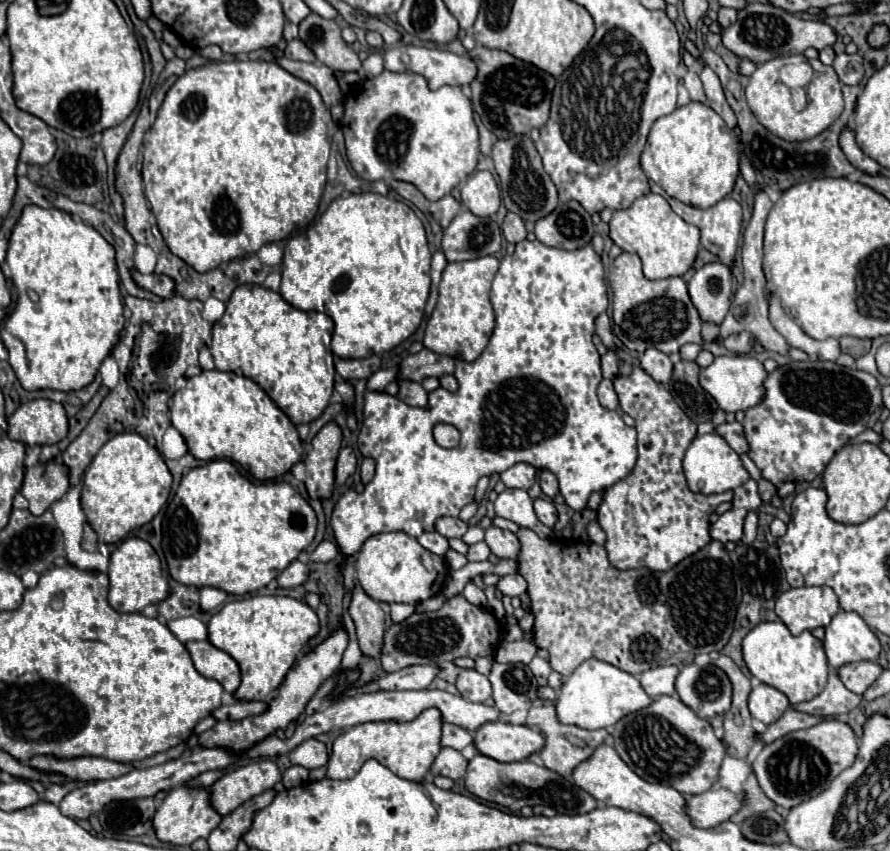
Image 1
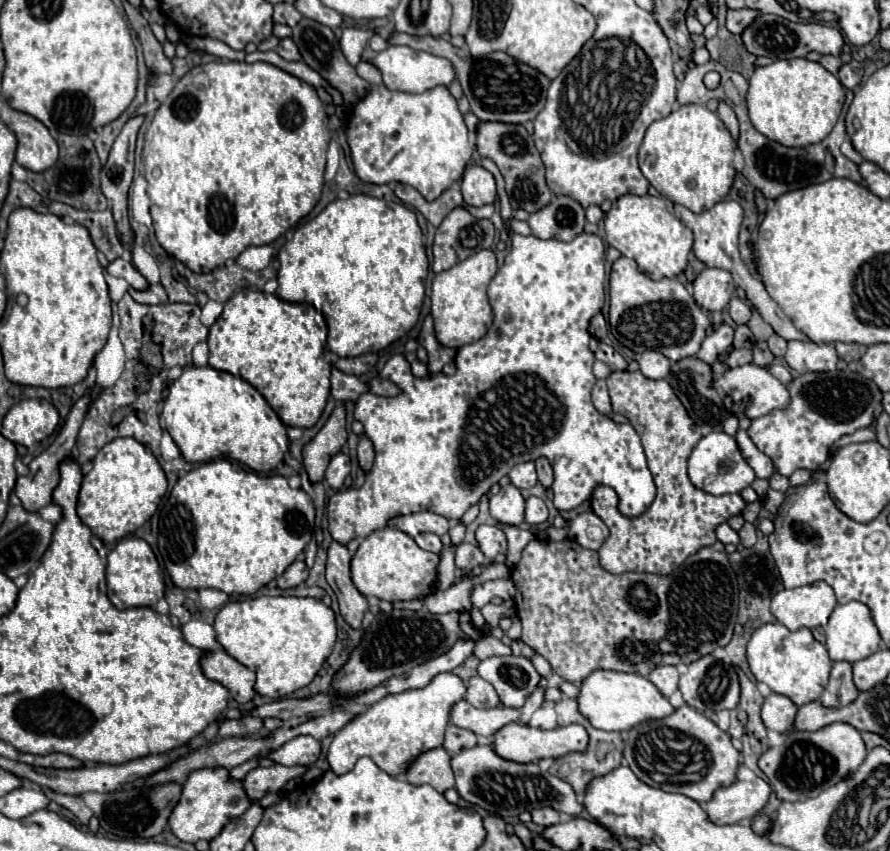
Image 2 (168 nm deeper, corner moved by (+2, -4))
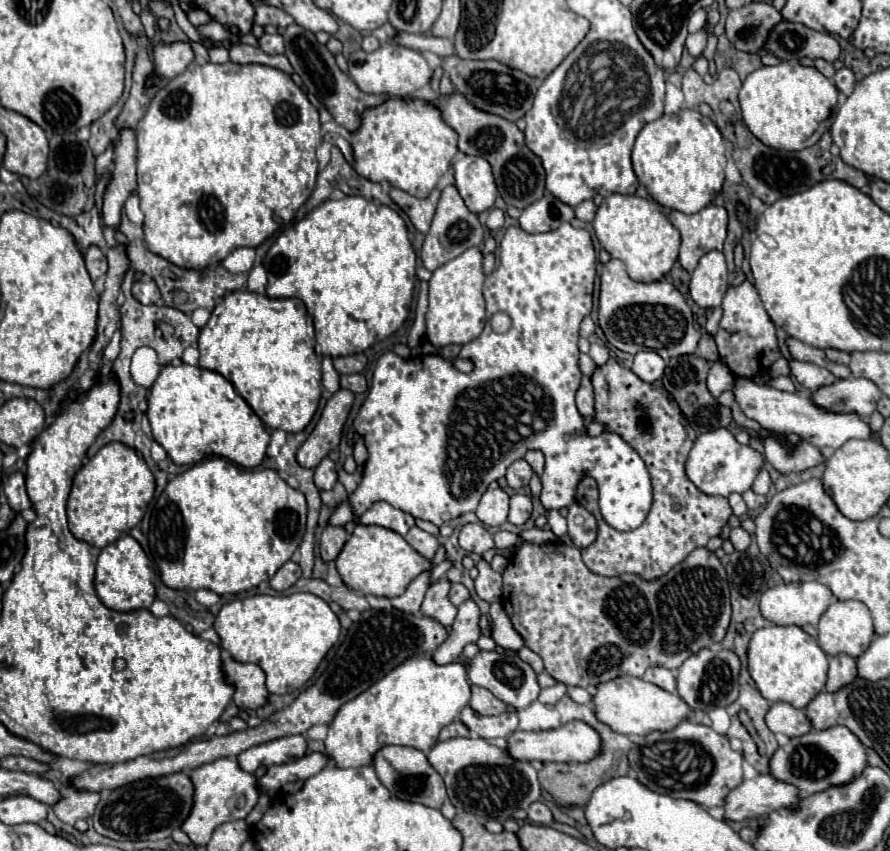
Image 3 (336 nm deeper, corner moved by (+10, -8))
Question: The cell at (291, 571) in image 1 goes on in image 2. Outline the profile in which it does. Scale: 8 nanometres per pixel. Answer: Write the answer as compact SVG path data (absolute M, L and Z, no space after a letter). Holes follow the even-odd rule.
M295 560L279 578L277 578L277 586L279 588L293 588L293 586L299 586L301 582L305 582L309 576L309 568L305 566L305 562L301 560Z

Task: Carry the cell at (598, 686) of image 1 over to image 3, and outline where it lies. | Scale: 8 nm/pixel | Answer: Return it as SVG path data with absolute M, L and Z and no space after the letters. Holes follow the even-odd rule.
M619 676L615 680L597 684L593 704L595 704L593 712L597 720L607 724L613 732L625 736L647 736L649 732L655 730L659 732L673 730L681 720L687 720L691 716L691 708L677 694L665 692L655 684L649 684L633 676Z

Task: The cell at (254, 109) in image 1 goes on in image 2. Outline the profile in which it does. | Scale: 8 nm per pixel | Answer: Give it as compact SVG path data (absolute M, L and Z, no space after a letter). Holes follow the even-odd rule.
M209 62L191 68L171 90L167 100L157 108L155 118L145 134L145 146L143 146L143 176L149 184L147 194L151 200L151 216L153 216L153 228L157 242L165 248L167 254L181 260L187 268L193 272L205 274L215 270L217 266L225 264L227 260L235 260L247 246L261 246L271 244L279 236L283 236L287 230L291 230L301 218L305 218L317 200L321 198L323 190L323 172L325 172L325 154L331 140L331 132L327 128L327 112L323 102L317 96L317 90L295 78L293 74L267 64L267 62Z

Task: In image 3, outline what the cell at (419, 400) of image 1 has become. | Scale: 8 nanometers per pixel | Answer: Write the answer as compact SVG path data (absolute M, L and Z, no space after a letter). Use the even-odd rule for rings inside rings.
M345 374L345 376L341 376L341 388L351 390L355 394L363 394L363 392L367 392L367 380L363 374L349 374L349 376Z

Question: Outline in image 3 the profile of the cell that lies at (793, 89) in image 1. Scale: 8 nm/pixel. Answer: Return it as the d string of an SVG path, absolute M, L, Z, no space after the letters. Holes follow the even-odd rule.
M781 62L751 72L739 92L743 122L765 146L775 150L803 150L825 132L823 122L837 106L837 88L817 68Z

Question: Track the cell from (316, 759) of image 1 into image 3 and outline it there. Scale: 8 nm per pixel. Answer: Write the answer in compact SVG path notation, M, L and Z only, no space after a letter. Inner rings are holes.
M283 736L241 752L237 756L237 764L241 766L241 770L255 774L257 768L299 760L305 754L307 754L307 740L303 736Z

